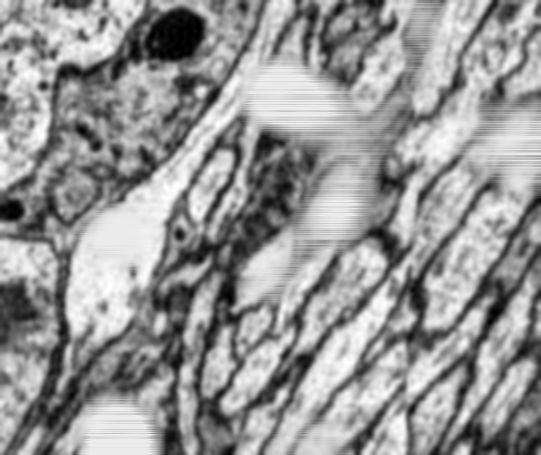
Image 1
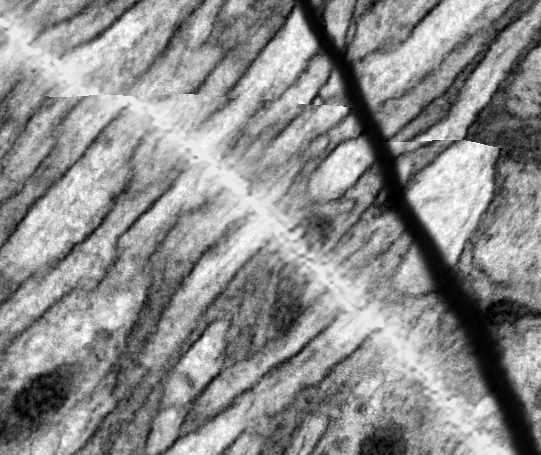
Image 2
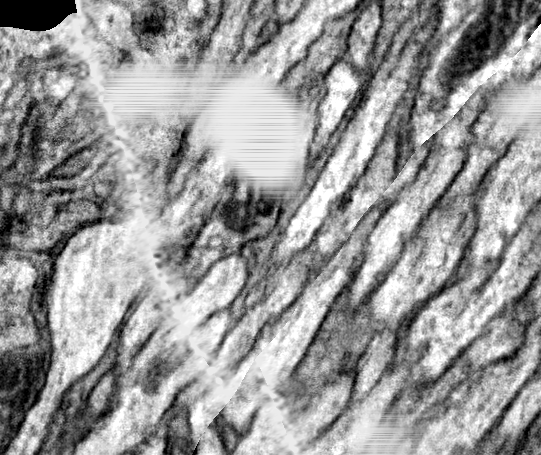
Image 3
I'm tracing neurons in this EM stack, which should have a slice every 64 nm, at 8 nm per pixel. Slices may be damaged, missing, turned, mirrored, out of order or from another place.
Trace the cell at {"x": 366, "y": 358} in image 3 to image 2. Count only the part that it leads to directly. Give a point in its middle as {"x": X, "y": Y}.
{"x": 205, "y": 13}

